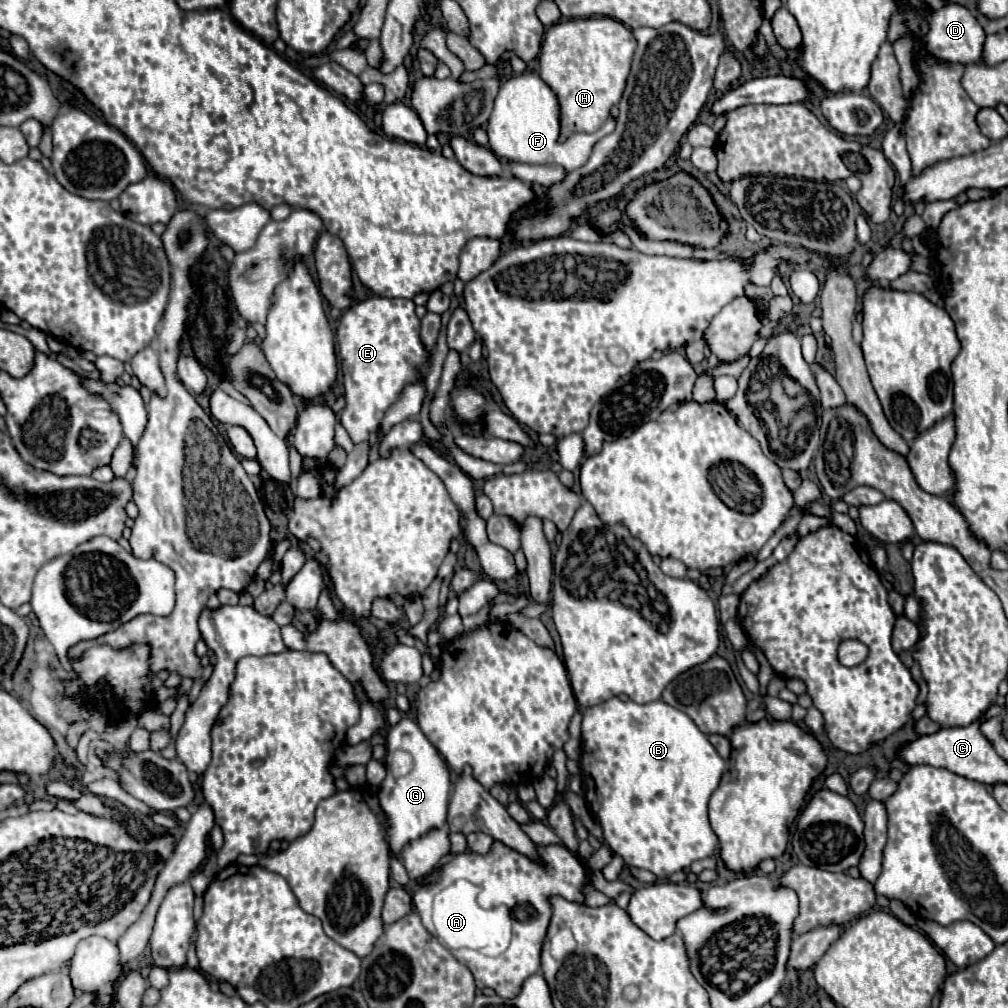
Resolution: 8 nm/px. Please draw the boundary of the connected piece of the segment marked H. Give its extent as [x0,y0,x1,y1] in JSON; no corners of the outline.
[539,18,637,140]

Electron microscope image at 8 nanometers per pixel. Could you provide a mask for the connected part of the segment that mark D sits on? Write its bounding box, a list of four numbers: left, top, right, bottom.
[925,4,985,66]

